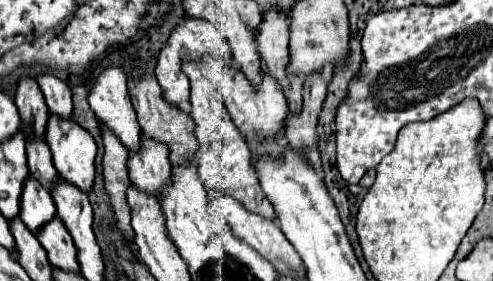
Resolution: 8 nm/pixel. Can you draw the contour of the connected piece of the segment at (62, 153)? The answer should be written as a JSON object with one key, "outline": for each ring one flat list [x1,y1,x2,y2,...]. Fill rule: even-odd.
{"outline":[[48,114,48,124,46,124,46,142,52,150,52,160,60,176,66,180,72,180,82,192,90,192,92,182,94,182,94,158,96,158,96,142,94,138,80,128,74,120,70,118,60,118,56,114]]}

